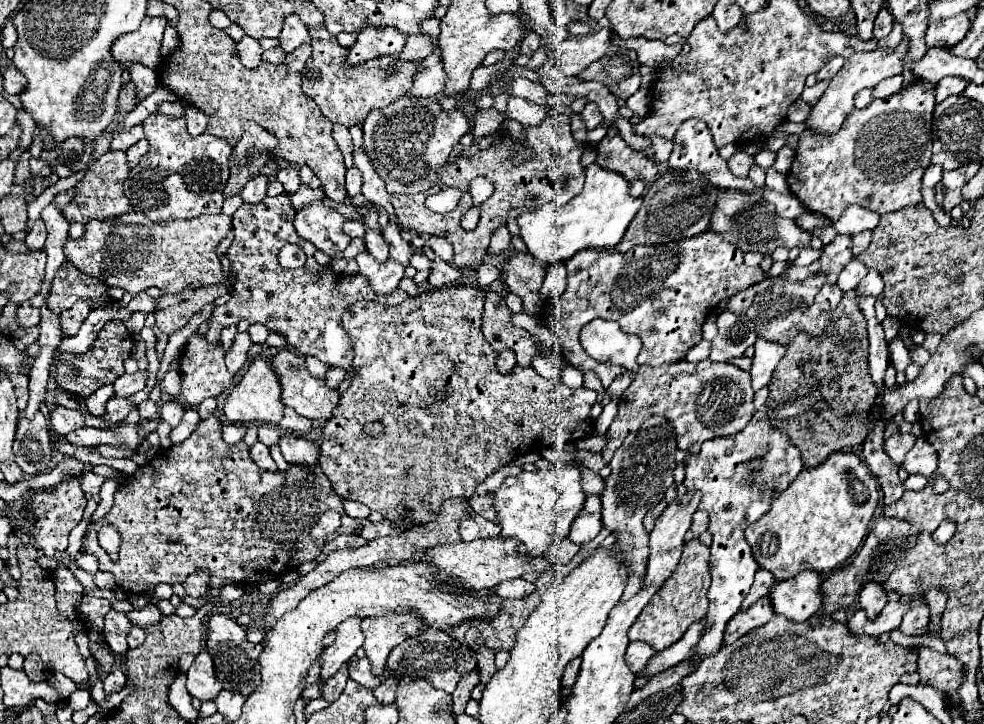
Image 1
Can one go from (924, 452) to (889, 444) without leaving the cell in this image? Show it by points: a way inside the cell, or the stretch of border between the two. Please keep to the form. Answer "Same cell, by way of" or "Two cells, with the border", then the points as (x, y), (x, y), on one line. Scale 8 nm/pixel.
Two cells, with the border (899, 466), (904, 462), (906, 453), (909, 453), (910, 449), (914, 447), (914, 445), (916, 444), (917, 436)

